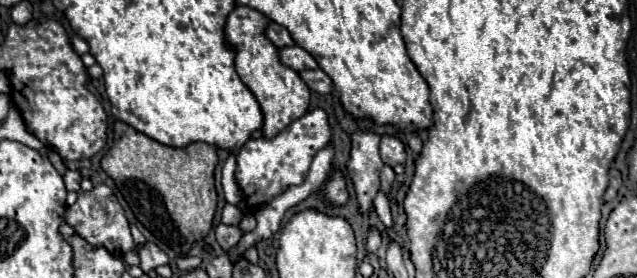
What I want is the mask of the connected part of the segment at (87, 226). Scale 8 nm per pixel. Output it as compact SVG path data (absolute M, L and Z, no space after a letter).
M98 184L90 192L80 192L76 204L68 208L64 218L66 218L66 224L78 230L78 234L82 234L82 238L86 238L90 244L106 246L112 254L126 254L128 250L134 248L134 240L130 236L130 228L128 228L124 210L118 204L118 198L114 196L112 188L106 184Z

